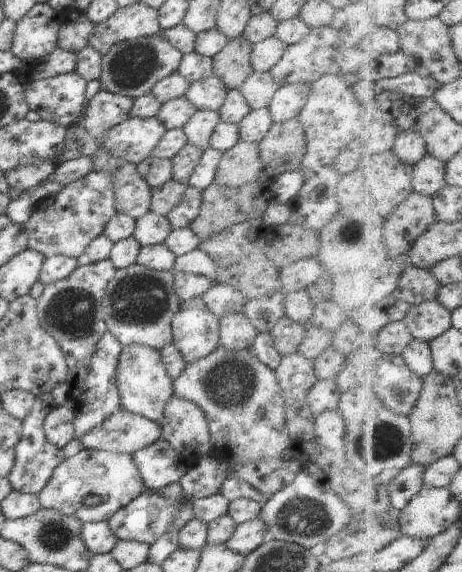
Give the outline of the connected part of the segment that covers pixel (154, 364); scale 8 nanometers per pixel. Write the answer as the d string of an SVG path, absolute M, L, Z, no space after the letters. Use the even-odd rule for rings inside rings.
M126 345L118 357L114 386L121 407L132 414L162 424L165 406L174 394L170 377L161 363L160 352L144 345Z

